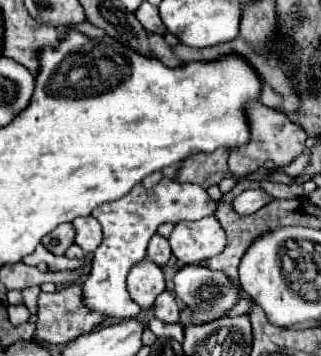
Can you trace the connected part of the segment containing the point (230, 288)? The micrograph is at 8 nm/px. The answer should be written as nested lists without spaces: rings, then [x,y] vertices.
[[[184,266],[176,272],[174,284],[176,284],[176,288],[174,288],[176,298],[192,312],[192,318],[190,318],[188,326],[208,324],[208,322],[214,322],[218,318],[224,318],[236,306],[236,302],[240,300],[238,284],[234,284],[220,270],[208,270],[208,268],[200,268],[200,266]]]

